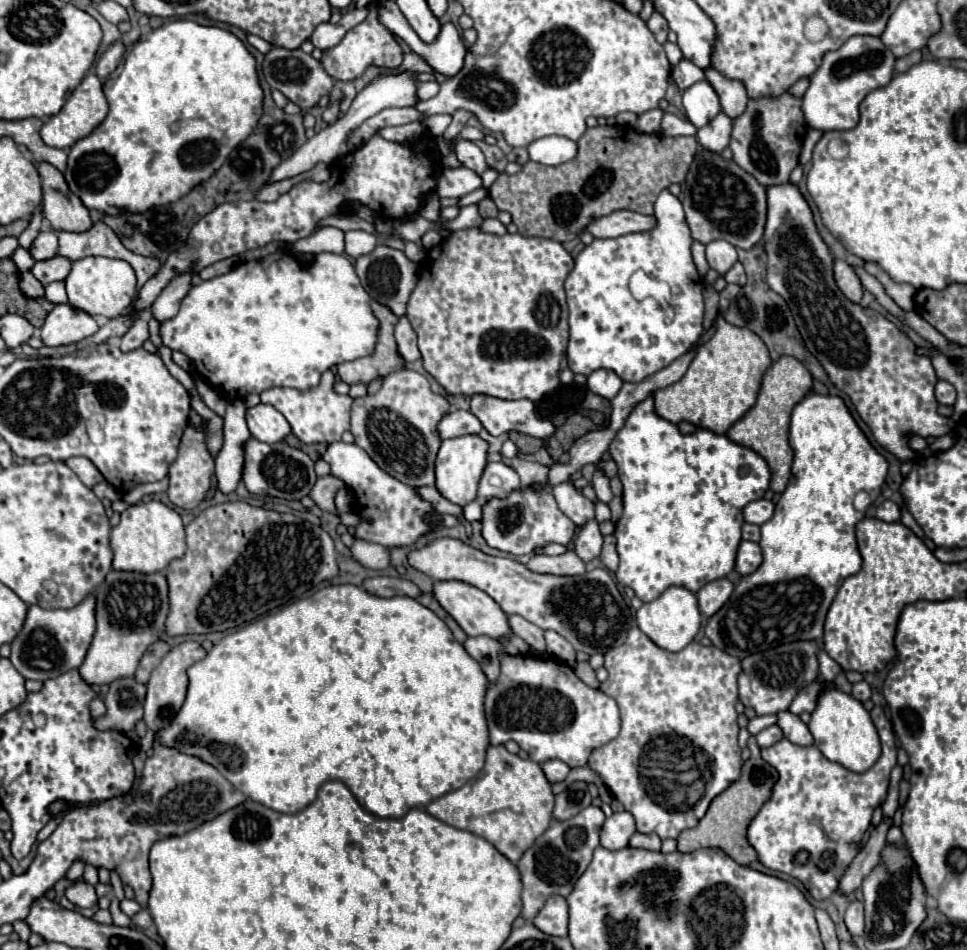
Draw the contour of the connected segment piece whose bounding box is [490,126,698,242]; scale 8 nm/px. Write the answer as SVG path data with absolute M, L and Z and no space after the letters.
M596 126L588 128L586 134L578 140L578 156L560 166L544 166L528 160L524 168L514 174L500 174L498 180L490 186L490 198L496 202L498 210L506 210L512 214L512 222L518 226L520 236L540 236L556 242L566 242L578 238L588 222L608 216L616 210L634 210L642 214L654 214L654 202L658 194L670 184L680 184L692 164L696 154L696 138L694 136L664 136L664 134L628 134L626 128L618 126Z

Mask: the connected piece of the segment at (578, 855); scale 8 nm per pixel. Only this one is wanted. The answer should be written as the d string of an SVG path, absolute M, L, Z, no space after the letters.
M588 806L586 810L582 810L580 814L576 814L566 822L552 822L550 828L524 852L524 856L516 864L524 884L522 918L532 920L538 914L538 910L544 906L550 894L560 894L560 896L570 894L574 882L588 868L592 860L592 852L600 844L598 832L604 820L606 816L598 806Z

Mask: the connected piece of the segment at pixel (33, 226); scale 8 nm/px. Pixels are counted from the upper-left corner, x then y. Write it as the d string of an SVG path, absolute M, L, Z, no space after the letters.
M34 212L34 216L32 216L32 220L30 220L30 226L20 234L20 238L18 238L18 242L20 242L20 246L22 248L30 248L30 244L34 242L34 238L38 236L38 228L40 228L40 220L42 220L42 214L40 212Z

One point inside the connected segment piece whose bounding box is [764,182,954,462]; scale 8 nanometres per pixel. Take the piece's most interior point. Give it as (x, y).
(892, 386)

